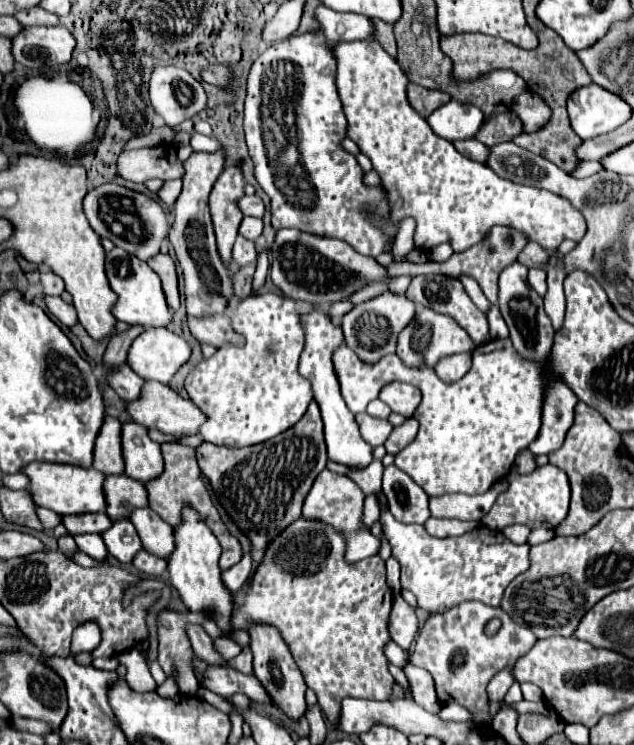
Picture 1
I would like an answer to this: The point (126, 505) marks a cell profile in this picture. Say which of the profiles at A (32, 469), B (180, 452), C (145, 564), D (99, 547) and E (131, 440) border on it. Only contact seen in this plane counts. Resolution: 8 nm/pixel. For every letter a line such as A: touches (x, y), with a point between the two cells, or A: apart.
A: touches (105, 494)
B: touches (147, 495)
C: apart
D: apart
E: touches (134, 479)

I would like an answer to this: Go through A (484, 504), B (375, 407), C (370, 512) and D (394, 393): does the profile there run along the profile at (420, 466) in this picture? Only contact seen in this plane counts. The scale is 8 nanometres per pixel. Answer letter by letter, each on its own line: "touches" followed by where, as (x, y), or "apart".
A: touches (470, 494)
B: touches (369, 402)
C: apart
D: touches (407, 383)

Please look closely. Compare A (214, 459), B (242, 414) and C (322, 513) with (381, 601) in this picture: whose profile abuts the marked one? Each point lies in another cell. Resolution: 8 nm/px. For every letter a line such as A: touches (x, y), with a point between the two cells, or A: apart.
A: touches (272, 540)
B: apart
C: touches (341, 537)

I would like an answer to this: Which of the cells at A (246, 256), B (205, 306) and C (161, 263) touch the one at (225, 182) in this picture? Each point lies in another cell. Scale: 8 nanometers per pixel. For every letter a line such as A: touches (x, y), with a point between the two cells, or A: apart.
A: touches (232, 247)
B: touches (212, 221)
C: apart

